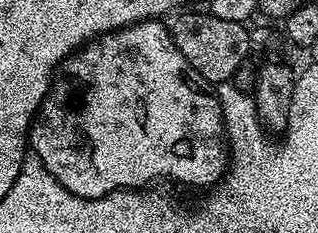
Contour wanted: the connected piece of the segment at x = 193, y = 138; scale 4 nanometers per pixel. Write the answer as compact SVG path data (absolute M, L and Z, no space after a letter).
M162 20L137 22L131 26L121 26L119 30L109 30L92 42L87 42L81 50L70 55L65 62L61 63L56 77L50 87L42 107L34 115L30 124L28 146L33 157L52 172L52 176L65 190L72 192L81 198L102 198L105 194L111 194L114 190L123 188L146 188L157 178L171 178L182 186L206 186L210 188L221 179L228 166L228 154L224 149L224 127L222 125L222 105L218 102L217 93L212 89L211 83L205 82L198 75L196 68L184 60L180 48L176 48L173 36L170 35L170 26Z

